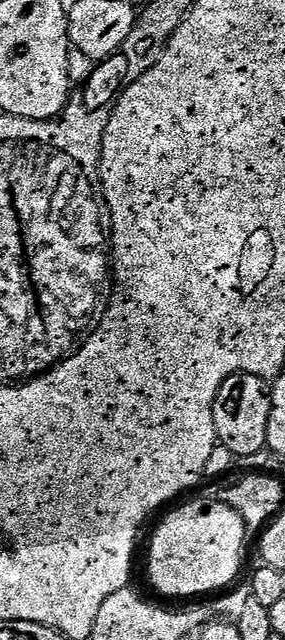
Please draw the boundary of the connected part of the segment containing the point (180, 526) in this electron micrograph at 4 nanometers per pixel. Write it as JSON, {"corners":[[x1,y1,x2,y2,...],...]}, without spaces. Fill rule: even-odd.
{"corners":[[220,499,214,501,186,501,179,509,171,508,166,518,154,529,150,537,150,554,146,557,146,573,158,593,166,597,198,597,201,593,214,593,226,589,242,569,242,552,246,549,246,525]]}

